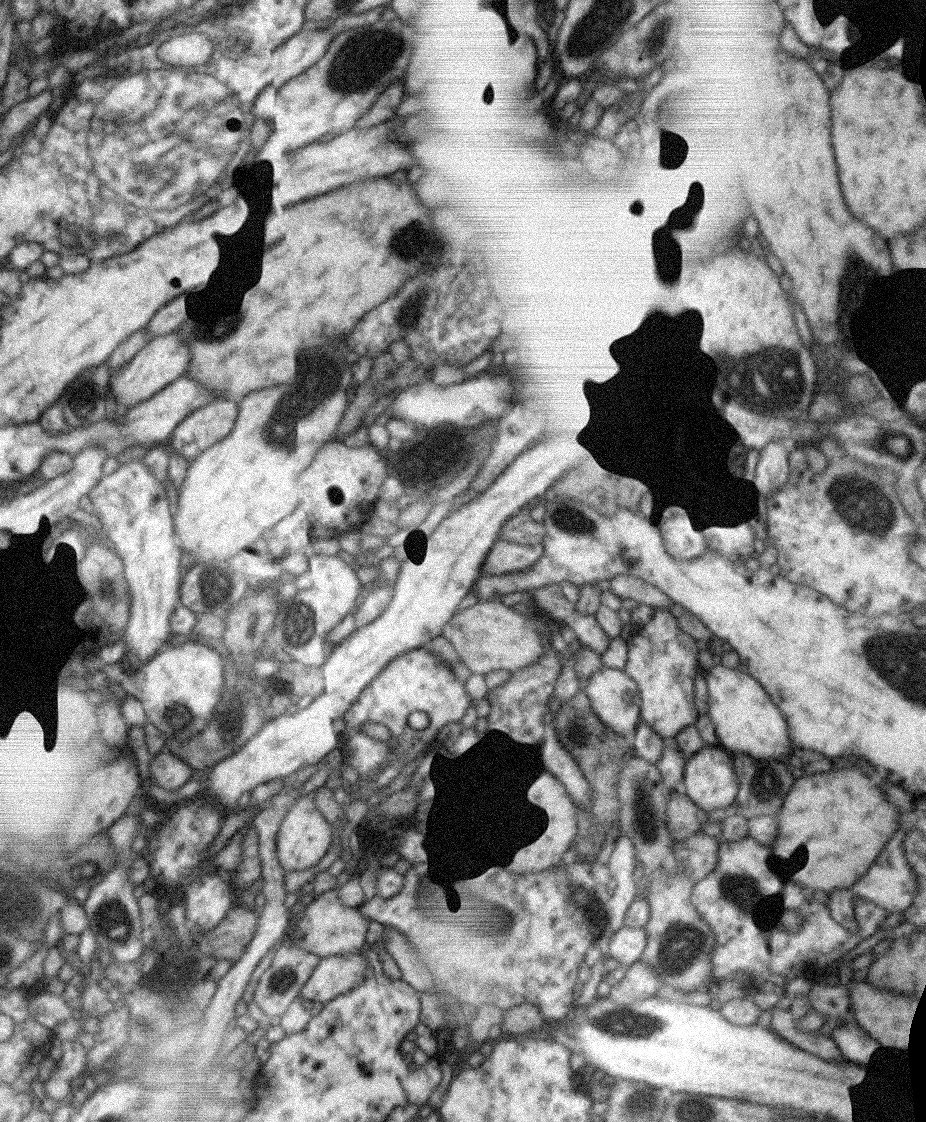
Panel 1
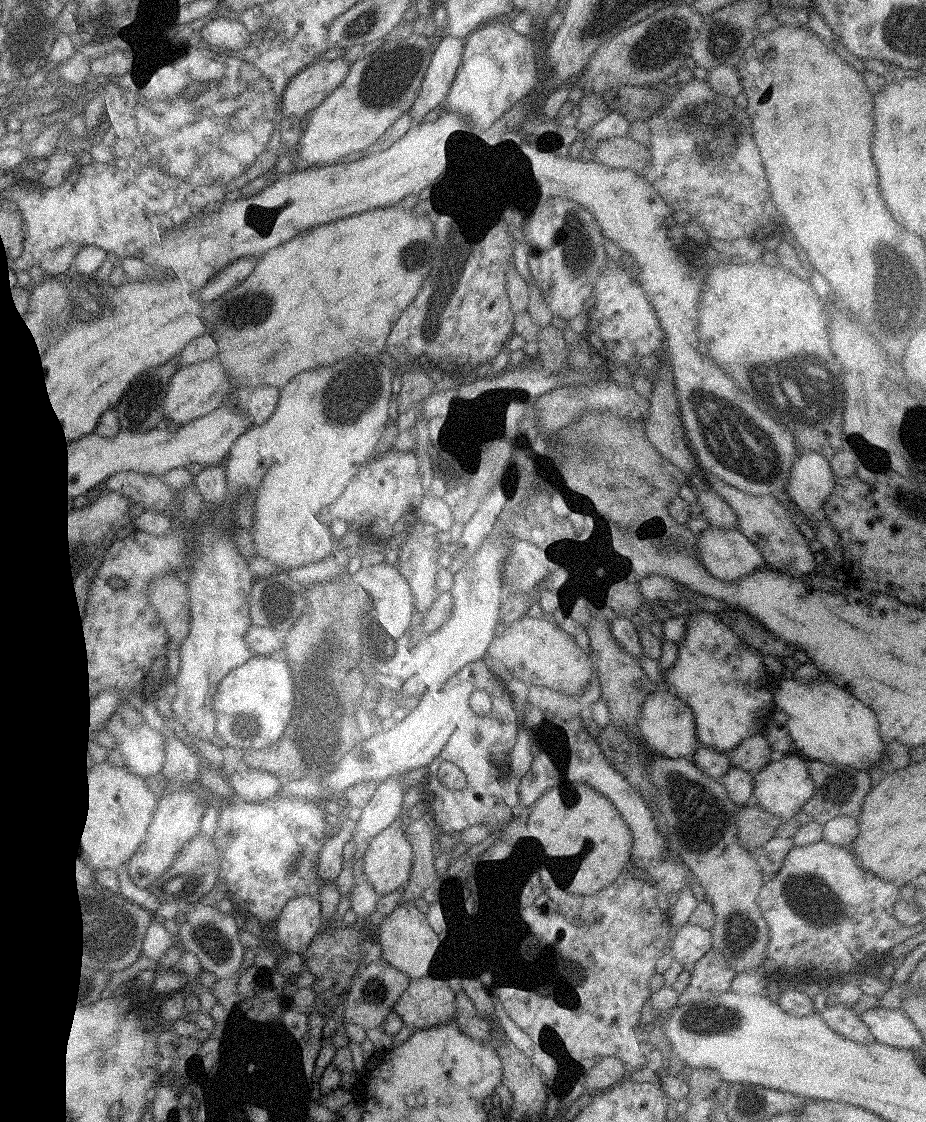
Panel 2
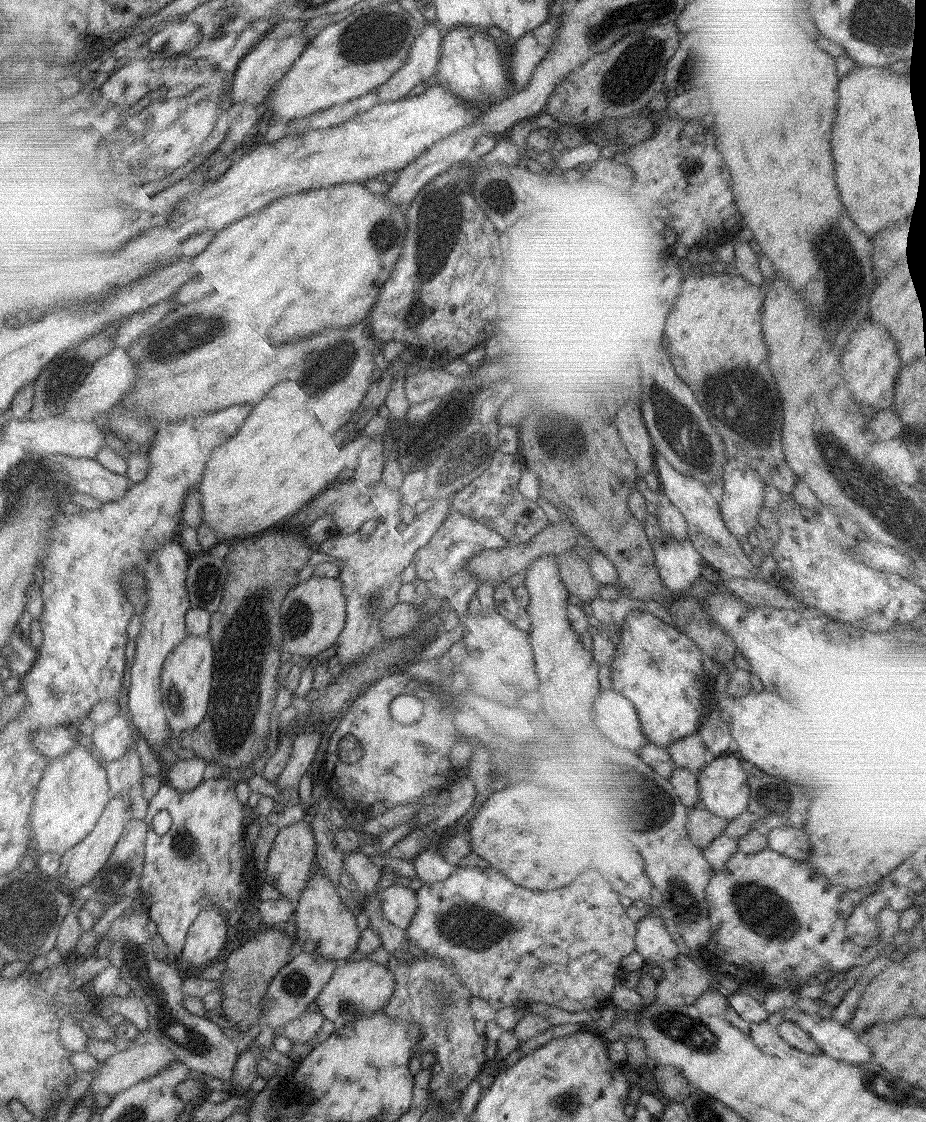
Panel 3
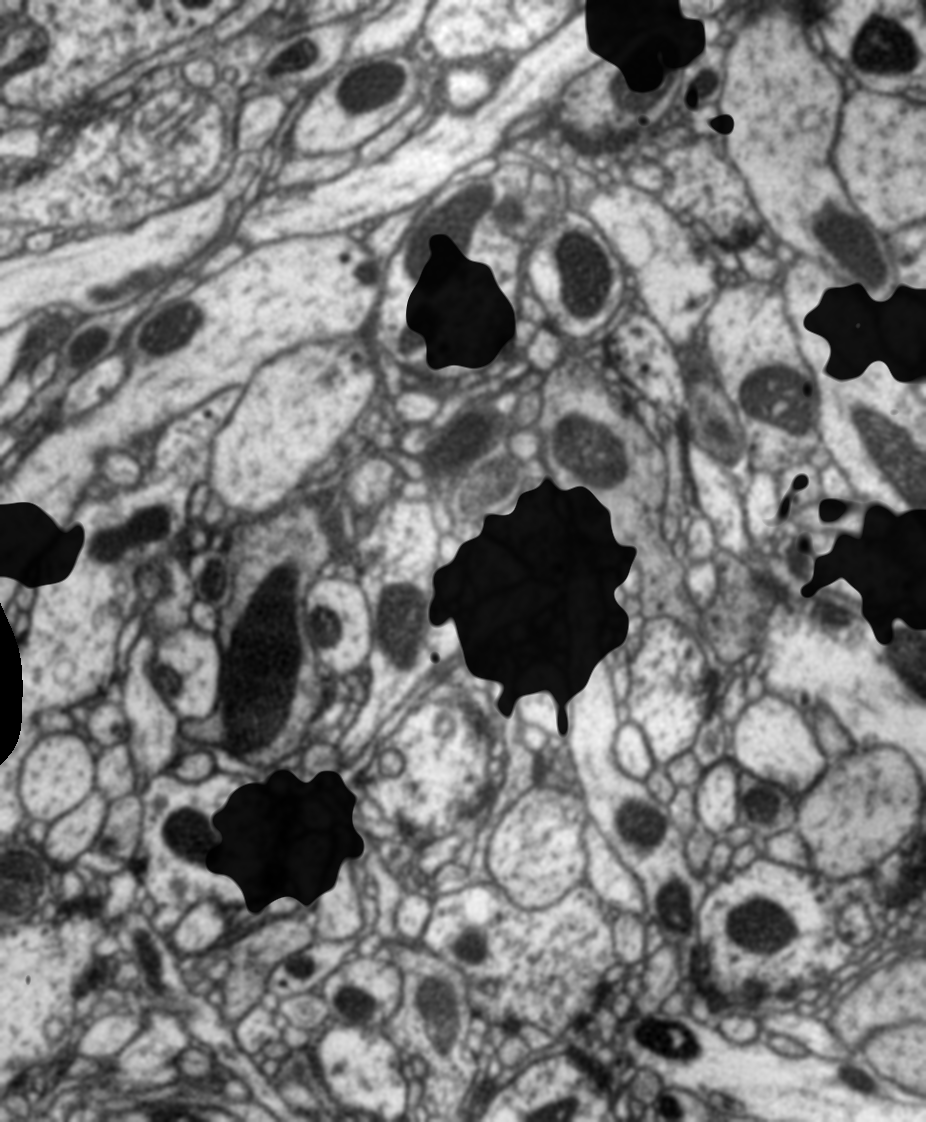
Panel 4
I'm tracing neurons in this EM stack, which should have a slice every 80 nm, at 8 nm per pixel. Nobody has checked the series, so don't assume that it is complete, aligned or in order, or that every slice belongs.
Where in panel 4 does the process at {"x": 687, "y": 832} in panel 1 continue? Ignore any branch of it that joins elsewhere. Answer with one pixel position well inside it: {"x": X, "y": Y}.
{"x": 700, "y": 845}

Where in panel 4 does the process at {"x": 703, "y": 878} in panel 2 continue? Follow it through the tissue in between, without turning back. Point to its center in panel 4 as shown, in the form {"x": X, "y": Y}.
{"x": 640, "y": 830}

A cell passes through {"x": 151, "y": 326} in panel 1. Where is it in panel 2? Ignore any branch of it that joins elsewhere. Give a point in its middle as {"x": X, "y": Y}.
{"x": 232, "y": 277}

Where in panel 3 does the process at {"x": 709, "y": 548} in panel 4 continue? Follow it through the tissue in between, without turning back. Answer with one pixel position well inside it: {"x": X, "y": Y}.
{"x": 672, "y": 521}

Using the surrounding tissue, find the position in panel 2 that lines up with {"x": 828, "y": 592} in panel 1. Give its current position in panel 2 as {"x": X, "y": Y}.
{"x": 901, "y": 592}

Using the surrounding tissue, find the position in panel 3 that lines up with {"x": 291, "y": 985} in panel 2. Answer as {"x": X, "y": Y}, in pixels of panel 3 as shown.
{"x": 196, "y": 992}

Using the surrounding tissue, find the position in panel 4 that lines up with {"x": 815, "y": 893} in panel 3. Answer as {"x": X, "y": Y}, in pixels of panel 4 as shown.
{"x": 801, "y": 893}

